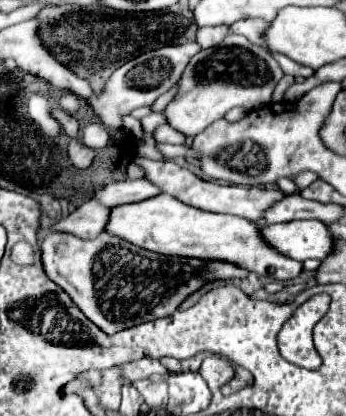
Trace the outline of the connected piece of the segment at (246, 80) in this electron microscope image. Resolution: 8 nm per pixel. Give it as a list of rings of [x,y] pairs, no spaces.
[[[229,34],[221,42],[221,46],[201,50],[189,60],[177,84],[179,90],[167,104],[163,114],[171,128],[181,132],[185,138],[195,138],[235,106],[255,110],[269,104],[273,88],[281,80],[281,76],[283,72],[279,64],[267,50],[251,44],[245,36]]]

